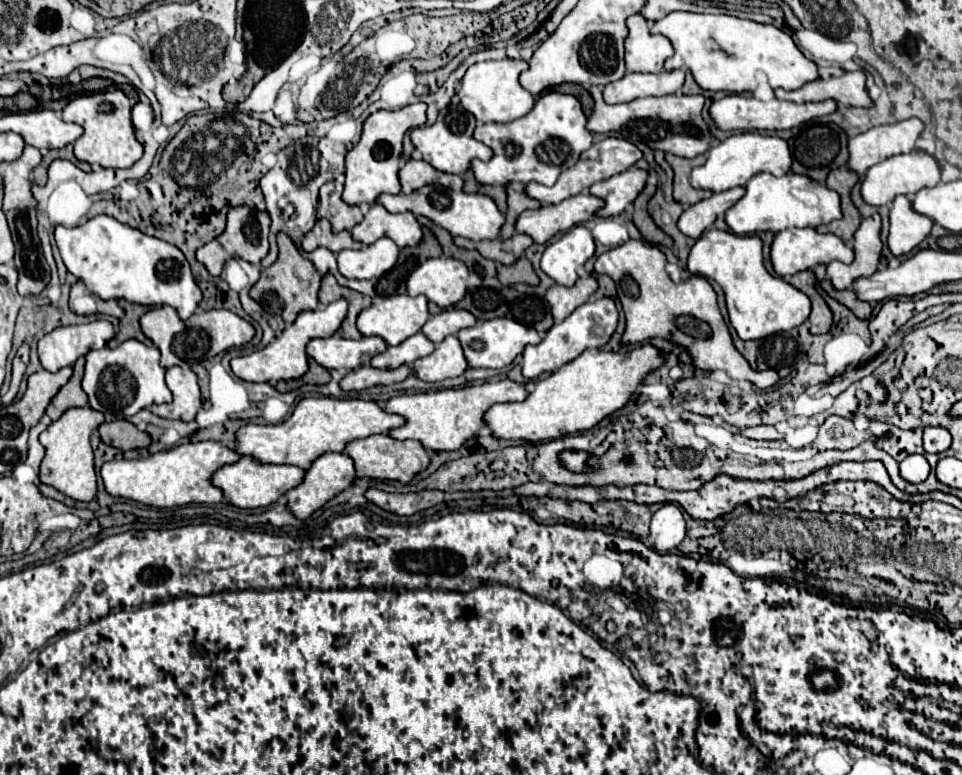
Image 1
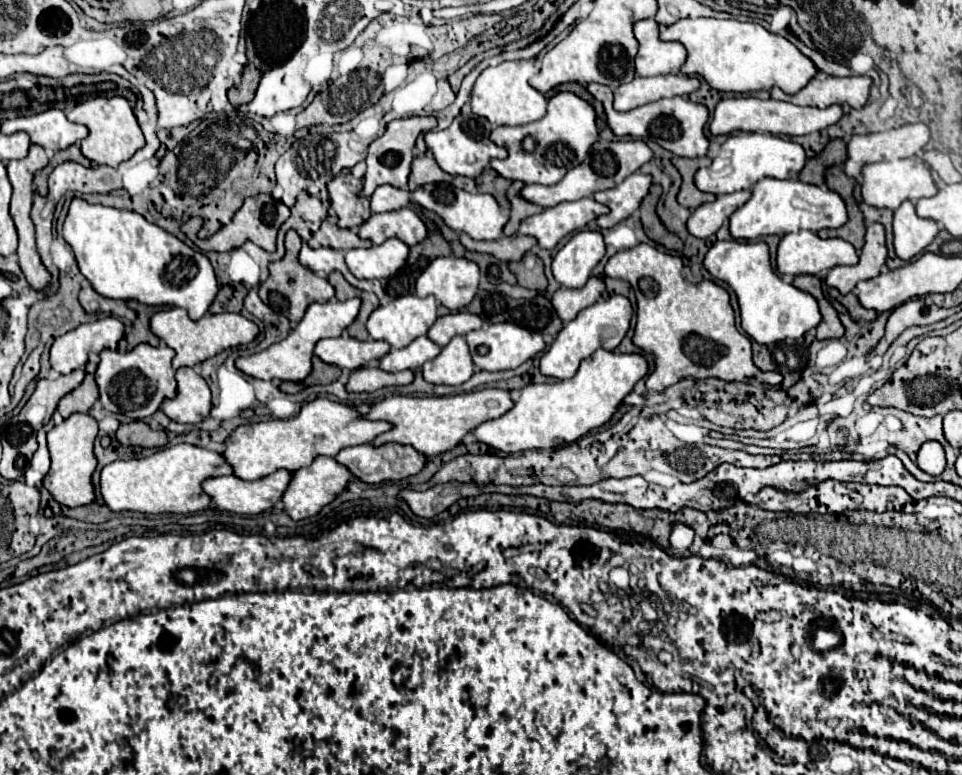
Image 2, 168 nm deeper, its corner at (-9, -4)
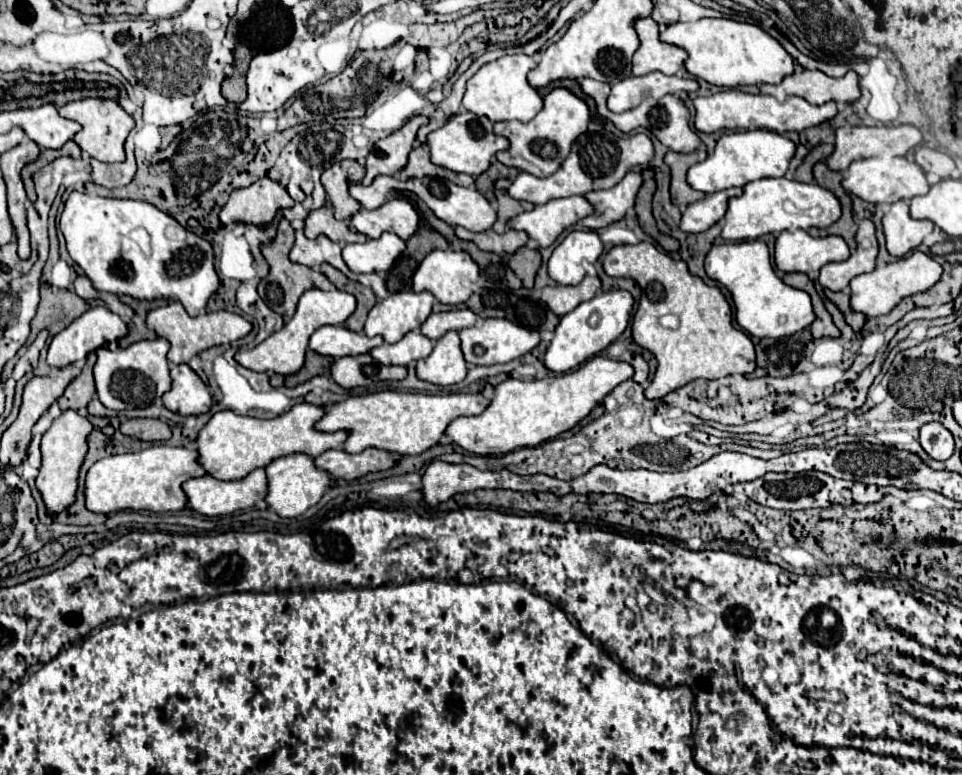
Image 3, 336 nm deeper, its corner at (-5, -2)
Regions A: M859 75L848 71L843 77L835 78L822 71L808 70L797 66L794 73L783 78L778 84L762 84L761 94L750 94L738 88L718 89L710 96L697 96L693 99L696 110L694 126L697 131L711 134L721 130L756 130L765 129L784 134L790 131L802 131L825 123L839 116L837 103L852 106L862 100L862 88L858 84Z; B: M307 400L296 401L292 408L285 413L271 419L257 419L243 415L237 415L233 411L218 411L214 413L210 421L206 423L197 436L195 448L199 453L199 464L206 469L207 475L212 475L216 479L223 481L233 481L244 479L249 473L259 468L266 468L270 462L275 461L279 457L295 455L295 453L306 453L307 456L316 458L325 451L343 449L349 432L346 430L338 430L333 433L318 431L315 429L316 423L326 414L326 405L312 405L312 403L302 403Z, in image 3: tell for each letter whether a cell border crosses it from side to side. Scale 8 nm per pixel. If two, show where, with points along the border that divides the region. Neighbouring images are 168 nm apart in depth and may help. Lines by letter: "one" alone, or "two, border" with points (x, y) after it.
A: two, border (761, 94), (770, 94), (779, 101), (797, 95), (813, 104), (829, 100), (837, 102)
B: one

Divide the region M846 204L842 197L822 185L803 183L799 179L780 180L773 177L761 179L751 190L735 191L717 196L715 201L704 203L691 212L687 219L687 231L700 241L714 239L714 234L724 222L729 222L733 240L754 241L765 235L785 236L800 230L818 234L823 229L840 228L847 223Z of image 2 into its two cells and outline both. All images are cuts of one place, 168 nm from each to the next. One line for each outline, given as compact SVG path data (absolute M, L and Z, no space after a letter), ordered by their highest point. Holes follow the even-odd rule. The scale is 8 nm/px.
M766 177L755 183L751 192L750 199L729 217L729 232L733 240L753 242L765 235L781 237L800 230L818 234L823 229L840 228L847 223L846 204L825 182L817 186L803 183L799 179L780 180Z
M751 190L735 191L717 196L715 201L704 203L691 212L687 219L687 231L700 241L714 239L714 234L724 222L729 222L729 217L744 205L752 195Z

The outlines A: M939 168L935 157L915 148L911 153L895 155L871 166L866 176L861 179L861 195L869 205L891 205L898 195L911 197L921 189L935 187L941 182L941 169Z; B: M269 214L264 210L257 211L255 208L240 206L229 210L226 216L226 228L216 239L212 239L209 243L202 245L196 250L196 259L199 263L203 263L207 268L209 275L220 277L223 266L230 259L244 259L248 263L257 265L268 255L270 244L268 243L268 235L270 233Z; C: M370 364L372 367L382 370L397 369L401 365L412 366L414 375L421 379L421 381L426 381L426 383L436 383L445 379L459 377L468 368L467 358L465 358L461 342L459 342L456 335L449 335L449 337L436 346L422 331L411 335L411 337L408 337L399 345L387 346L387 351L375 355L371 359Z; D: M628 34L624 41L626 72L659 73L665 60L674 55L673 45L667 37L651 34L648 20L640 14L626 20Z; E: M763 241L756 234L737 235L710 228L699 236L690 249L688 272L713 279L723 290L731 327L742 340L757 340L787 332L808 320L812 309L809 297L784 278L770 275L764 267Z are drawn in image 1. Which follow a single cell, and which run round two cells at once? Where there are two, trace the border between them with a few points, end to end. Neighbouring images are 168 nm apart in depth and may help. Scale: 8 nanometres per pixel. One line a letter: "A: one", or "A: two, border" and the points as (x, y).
A: one
B: one
C: two, border (435, 345), (431, 352), (417, 358), (412, 365)
D: one
E: one

